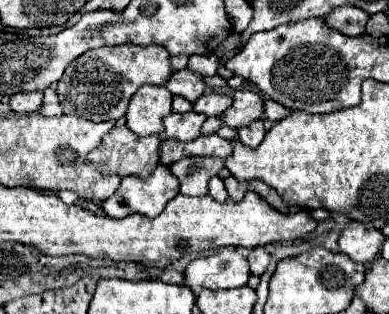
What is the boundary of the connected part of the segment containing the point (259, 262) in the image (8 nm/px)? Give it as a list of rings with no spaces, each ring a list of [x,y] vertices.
[[[256,248],[256,250],[250,250],[250,256],[248,256],[248,262],[250,262],[250,272],[254,276],[262,276],[268,268],[268,262],[270,262],[270,254],[266,252],[266,248]]]

